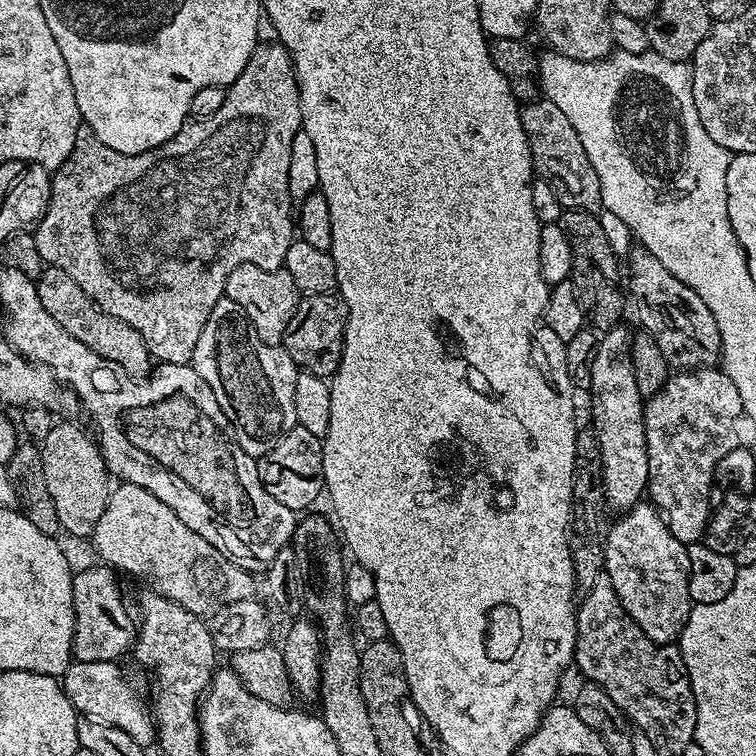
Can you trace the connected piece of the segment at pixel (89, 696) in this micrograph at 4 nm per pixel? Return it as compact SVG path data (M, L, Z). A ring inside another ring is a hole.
M76 660L68 665L62 677L62 687L66 698L75 706L81 717L97 720L110 726L118 726L118 730L126 730L134 742L148 746L155 741L156 725L149 705L132 689L130 681L124 677L121 665L114 660L102 662L82 662Z

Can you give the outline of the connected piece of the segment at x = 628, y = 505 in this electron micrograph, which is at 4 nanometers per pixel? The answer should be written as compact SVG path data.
M624 326L608 329L599 337L597 353L589 370L587 383L592 386L592 425L590 431L596 436L598 450L601 451L602 482L604 502L613 513L628 512L635 504L645 499L650 474L650 458L646 454L646 430L644 429L645 397L640 395L638 382L634 382L634 362L632 361L633 333Z

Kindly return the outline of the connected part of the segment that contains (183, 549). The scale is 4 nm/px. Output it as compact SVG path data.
M120 482L111 489L108 505L102 518L98 518L98 526L92 531L90 543L96 547L97 554L104 559L101 561L107 567L121 573L129 572L132 576L149 576L156 587L153 589L159 595L178 602L178 606L190 610L195 616L204 618L215 613L217 608L225 608L227 604L253 599L251 574L239 568L234 561L227 560L208 541L209 537L205 533L192 530L189 524L178 518L178 514L174 514L174 510L170 510L170 506L166 506L166 502L154 498L150 490Z

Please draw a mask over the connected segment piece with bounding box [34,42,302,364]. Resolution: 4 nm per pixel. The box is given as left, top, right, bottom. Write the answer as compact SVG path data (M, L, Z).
M279 42L271 43L257 43L255 50L250 54L250 62L246 62L246 70L233 84L227 85L224 101L222 102L222 107L218 109L218 114L189 119L180 127L178 134L174 134L172 140L166 141L162 146L158 146L154 150L146 150L142 154L122 154L118 150L110 150L110 146L106 146L106 142L98 139L88 127L82 126L78 130L78 138L74 142L74 150L70 150L70 158L66 158L66 162L62 162L62 166L51 173L52 193L50 194L50 202L46 206L43 218L41 218L39 224L35 225L34 228L38 254L44 259L45 265L57 268L58 270L66 270L66 274L70 274L70 278L74 278L74 282L78 282L78 286L82 286L85 294L90 296L92 301L103 312L109 312L114 318L126 322L126 326L134 326L134 330L138 330L138 334L142 334L142 338L146 342L148 355L155 358L160 364L186 364L191 361L194 354L194 346L198 346L198 338L202 338L202 330L206 326L206 318L210 318L210 310L214 310L216 303L225 299L224 287L226 286L226 278L230 274L230 270L234 270L243 264L262 266L262 270L278 270L284 267L286 250L290 250L290 246L292 245L294 239L294 201L288 189L288 179L290 178L290 146L294 146L294 134L298 134L302 130L302 106L300 105L300 91L298 90L298 82L296 81L296 71L292 65L290 54L285 50L283 44Z

